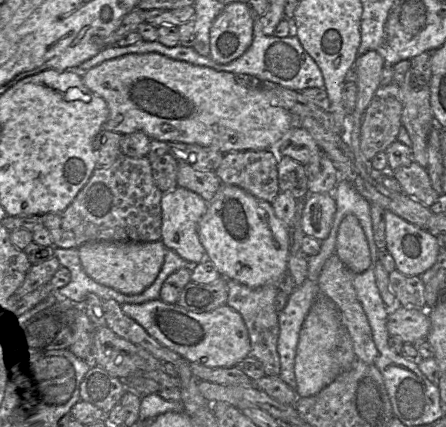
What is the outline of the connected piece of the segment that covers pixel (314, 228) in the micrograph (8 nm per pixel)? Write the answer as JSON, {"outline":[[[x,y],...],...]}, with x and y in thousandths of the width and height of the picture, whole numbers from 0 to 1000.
{"outline":[[[747,450],[697,454],[677,499],[677,536],[684,550],[715,564],[729,562],[740,548],[753,492]]]}

